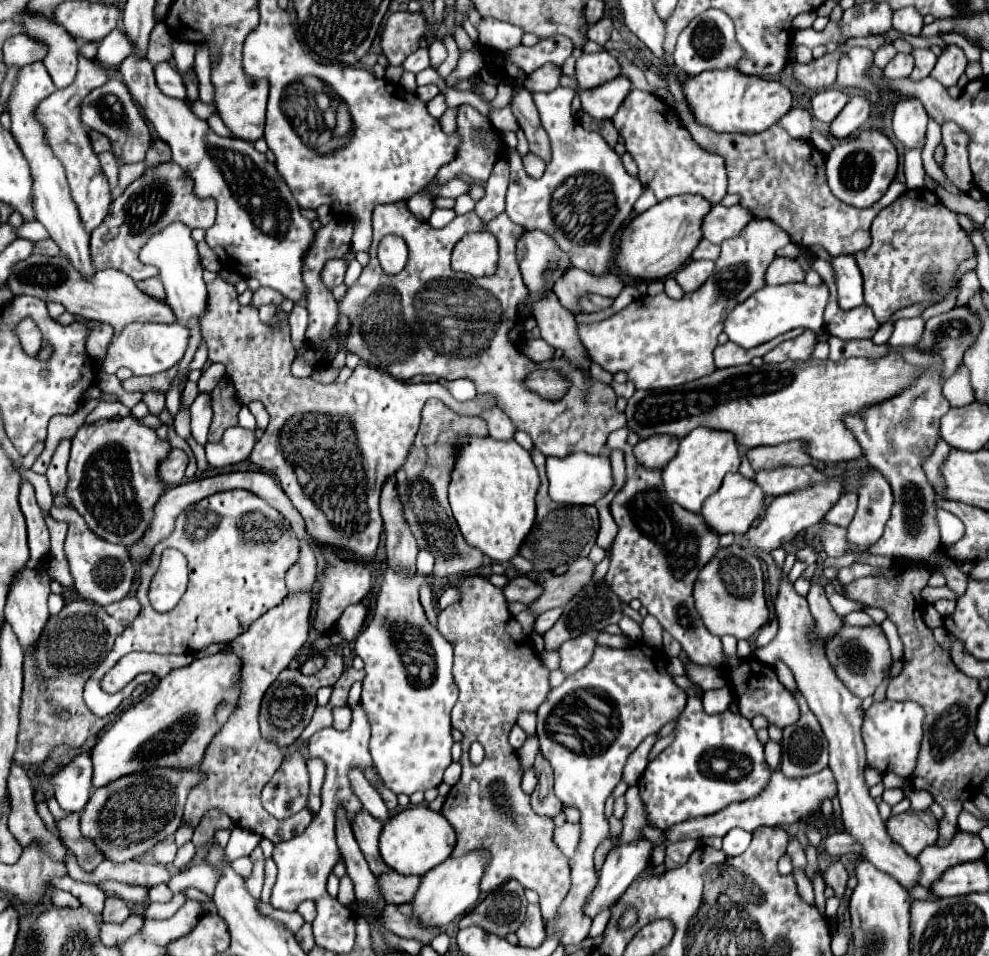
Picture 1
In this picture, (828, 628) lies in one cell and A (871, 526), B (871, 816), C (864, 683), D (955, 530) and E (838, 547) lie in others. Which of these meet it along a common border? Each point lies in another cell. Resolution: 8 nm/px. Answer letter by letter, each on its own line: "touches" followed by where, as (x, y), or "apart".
A: apart
B: touches (814, 621)
C: touches (833, 634)
D: apart
E: apart

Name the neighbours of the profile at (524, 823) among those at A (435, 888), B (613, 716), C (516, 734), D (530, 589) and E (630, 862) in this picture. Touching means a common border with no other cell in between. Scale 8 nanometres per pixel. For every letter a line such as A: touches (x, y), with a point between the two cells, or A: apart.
A: touches (487, 864)
B: touches (567, 892)
C: touches (508, 738)
D: touches (504, 596)
E: apart

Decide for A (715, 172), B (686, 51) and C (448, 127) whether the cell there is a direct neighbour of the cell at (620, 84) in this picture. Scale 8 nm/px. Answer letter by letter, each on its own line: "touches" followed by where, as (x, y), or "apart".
A: touches (622, 103)
B: apart
C: apart

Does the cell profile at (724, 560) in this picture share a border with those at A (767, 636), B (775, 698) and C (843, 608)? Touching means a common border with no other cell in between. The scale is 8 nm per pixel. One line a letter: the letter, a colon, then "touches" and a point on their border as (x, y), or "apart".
A: touches (761, 627)
B: touches (730, 635)
C: apart

